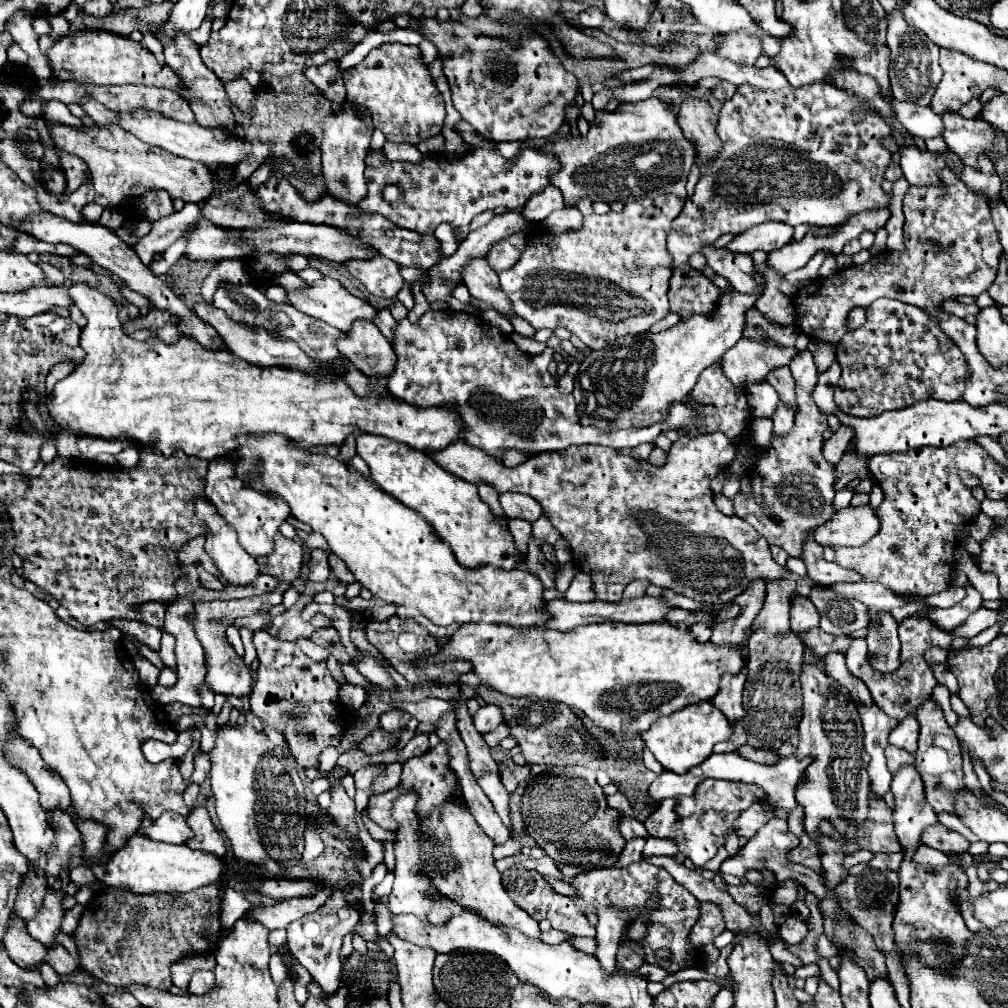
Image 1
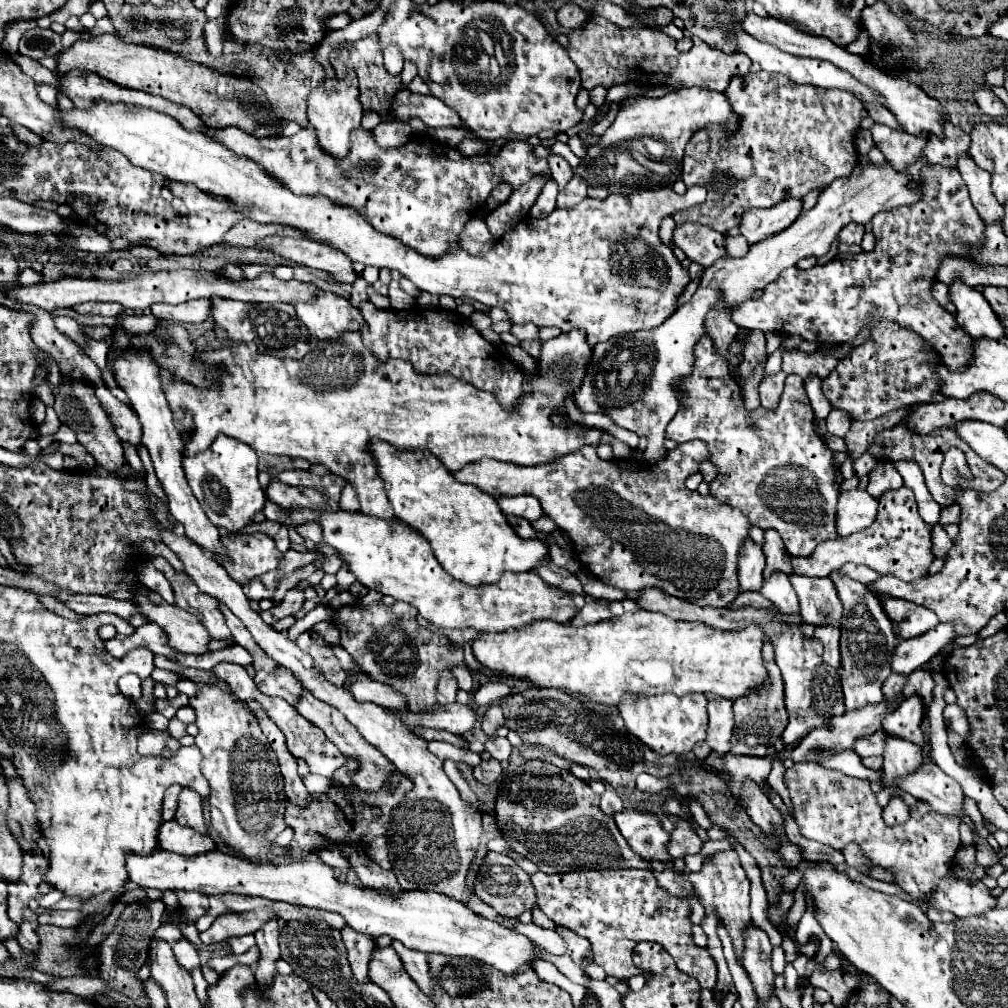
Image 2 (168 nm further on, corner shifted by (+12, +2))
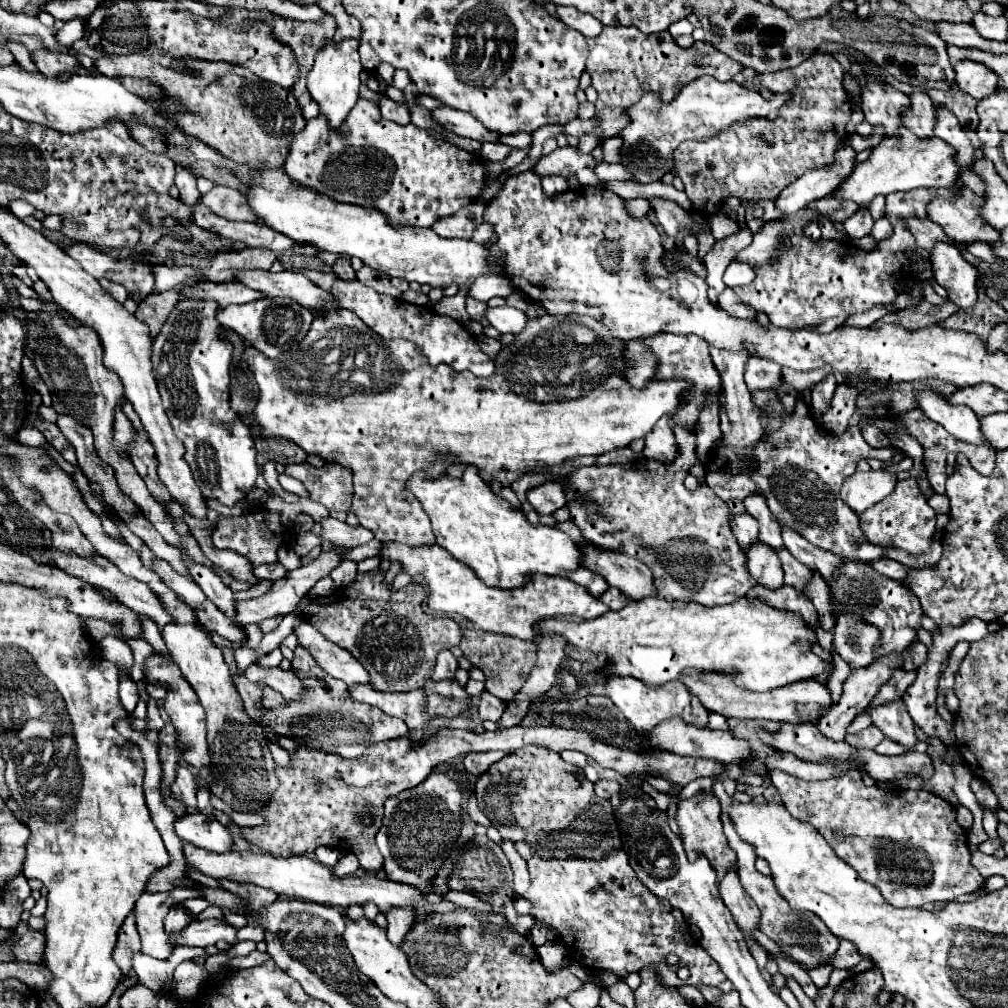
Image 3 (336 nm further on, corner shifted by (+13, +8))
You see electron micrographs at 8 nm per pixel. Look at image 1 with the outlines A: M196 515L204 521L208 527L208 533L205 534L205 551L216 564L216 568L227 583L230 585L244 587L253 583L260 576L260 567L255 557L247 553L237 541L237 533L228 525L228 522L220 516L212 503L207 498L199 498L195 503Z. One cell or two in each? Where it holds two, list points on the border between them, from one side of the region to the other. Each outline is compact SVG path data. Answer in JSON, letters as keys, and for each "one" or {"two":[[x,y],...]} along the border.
{"A":"one"}

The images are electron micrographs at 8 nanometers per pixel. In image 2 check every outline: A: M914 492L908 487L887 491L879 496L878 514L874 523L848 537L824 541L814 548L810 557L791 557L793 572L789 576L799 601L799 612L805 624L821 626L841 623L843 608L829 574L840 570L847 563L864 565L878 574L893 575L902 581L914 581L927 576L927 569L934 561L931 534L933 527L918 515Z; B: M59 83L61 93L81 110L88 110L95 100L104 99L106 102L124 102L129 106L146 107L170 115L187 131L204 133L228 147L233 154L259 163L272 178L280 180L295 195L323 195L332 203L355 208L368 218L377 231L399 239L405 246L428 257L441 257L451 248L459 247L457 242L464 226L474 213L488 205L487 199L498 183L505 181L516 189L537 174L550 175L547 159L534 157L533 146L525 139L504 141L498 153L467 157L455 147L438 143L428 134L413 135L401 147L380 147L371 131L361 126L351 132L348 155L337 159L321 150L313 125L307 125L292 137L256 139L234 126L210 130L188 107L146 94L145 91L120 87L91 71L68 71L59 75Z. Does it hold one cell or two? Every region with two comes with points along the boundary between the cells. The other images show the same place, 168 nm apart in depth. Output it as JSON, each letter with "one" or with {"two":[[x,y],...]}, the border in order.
{"A":{"two":[[792,572],[808,576],[828,576]]},"B":"one"}

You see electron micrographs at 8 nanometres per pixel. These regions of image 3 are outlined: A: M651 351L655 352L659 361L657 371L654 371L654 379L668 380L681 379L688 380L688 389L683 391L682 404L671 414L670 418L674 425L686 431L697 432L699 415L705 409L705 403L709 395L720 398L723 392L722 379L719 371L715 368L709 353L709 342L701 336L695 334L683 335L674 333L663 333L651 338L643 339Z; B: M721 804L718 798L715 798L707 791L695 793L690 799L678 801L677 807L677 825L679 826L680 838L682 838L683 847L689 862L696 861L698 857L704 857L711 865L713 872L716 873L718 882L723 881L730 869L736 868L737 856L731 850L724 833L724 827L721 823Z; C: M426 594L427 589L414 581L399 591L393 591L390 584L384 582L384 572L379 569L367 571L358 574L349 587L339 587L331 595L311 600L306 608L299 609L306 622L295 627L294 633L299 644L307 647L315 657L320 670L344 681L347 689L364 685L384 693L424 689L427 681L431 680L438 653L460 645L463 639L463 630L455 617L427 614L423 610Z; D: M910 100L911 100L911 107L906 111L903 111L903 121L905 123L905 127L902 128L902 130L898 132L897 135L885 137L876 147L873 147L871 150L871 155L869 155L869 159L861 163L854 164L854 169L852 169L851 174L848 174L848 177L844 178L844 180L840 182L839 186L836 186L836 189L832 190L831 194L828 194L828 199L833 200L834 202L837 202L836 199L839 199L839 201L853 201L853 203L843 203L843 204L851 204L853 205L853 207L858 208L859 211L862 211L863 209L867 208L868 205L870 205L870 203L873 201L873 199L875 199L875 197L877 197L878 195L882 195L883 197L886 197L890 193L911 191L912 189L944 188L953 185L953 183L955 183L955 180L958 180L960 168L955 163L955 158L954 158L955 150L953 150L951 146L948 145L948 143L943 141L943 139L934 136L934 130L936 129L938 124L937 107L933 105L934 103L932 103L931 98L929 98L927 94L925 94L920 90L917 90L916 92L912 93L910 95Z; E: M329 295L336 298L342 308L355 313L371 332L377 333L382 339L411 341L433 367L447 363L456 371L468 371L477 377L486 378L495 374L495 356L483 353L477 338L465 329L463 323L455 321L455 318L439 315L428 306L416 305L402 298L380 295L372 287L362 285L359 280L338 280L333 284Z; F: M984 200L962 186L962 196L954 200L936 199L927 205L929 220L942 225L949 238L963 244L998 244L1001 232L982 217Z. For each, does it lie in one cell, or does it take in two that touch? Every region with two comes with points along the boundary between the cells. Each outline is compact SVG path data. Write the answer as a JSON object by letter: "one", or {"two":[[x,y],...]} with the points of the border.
{"A":"one","B":"one","C":{"two":[[306,622],[321,635],[344,648],[368,673],[372,685]]},"D":{"two":[[904,127],[919,136],[933,136]]},"E":"one","F":"one"}

